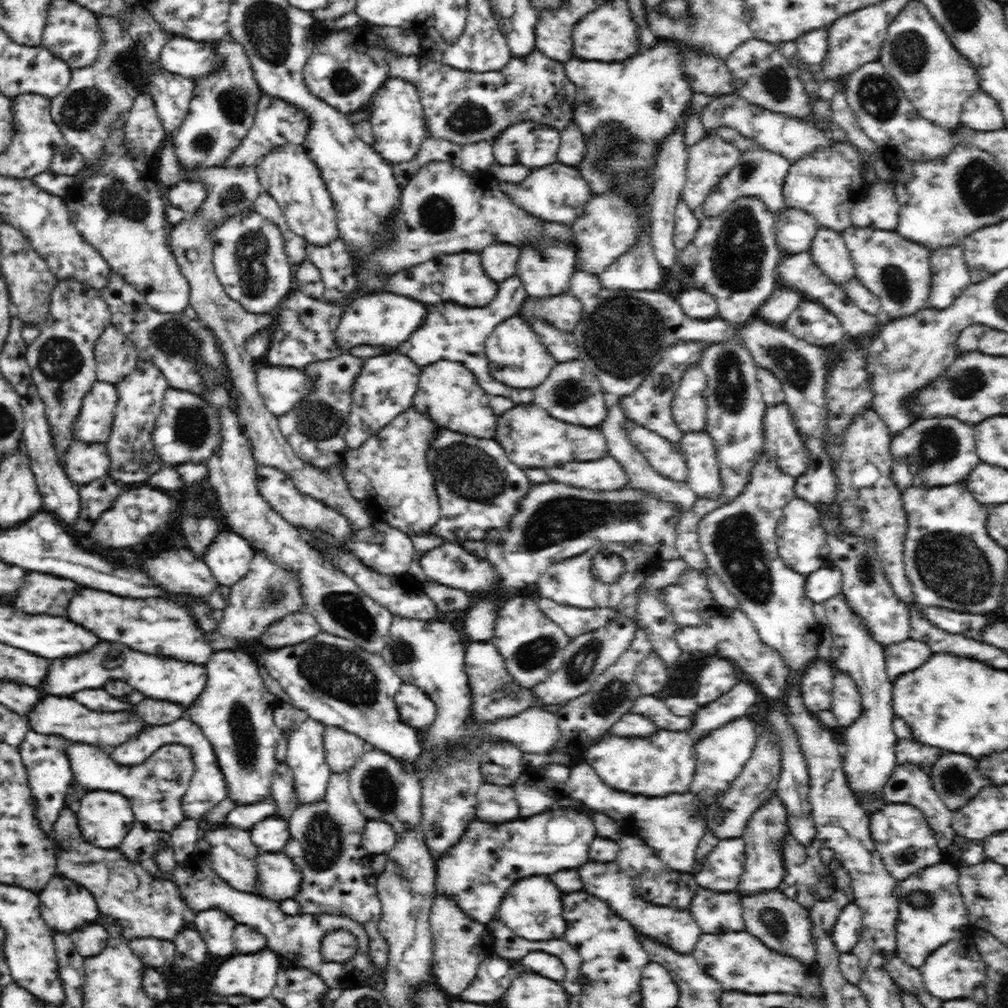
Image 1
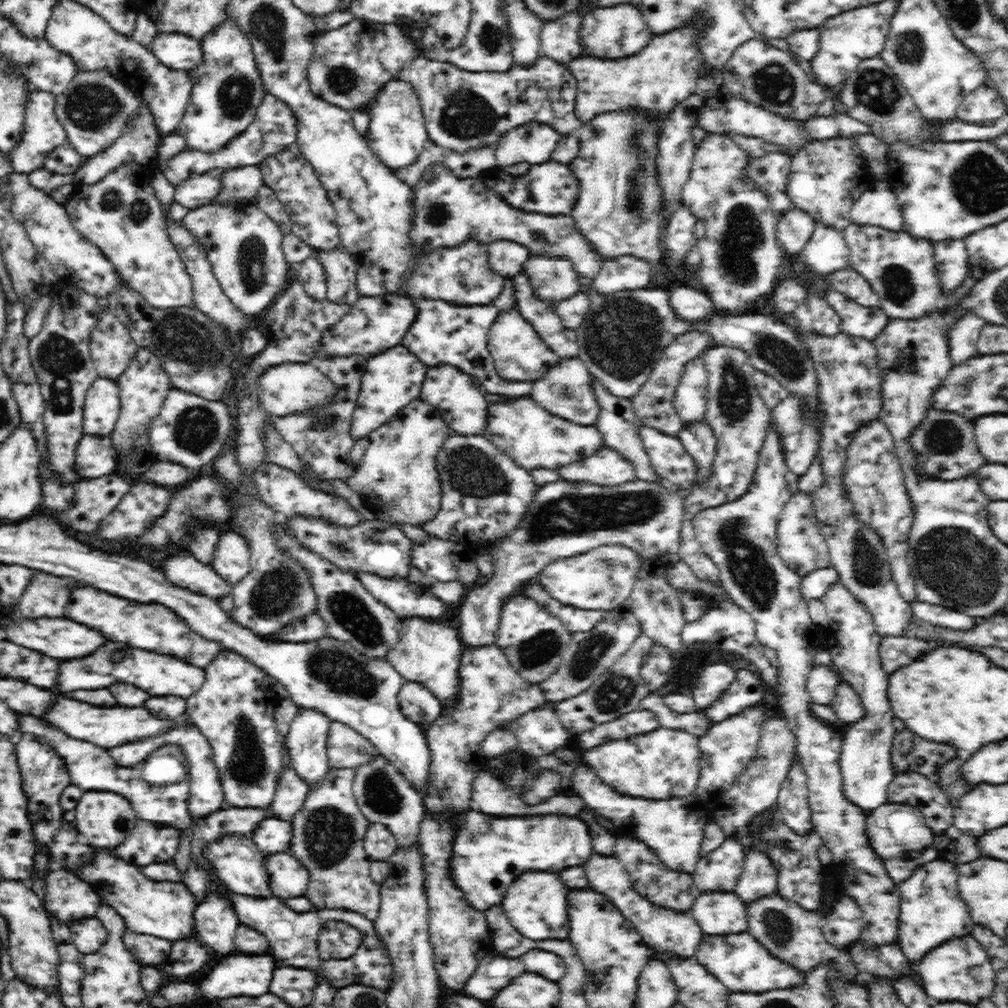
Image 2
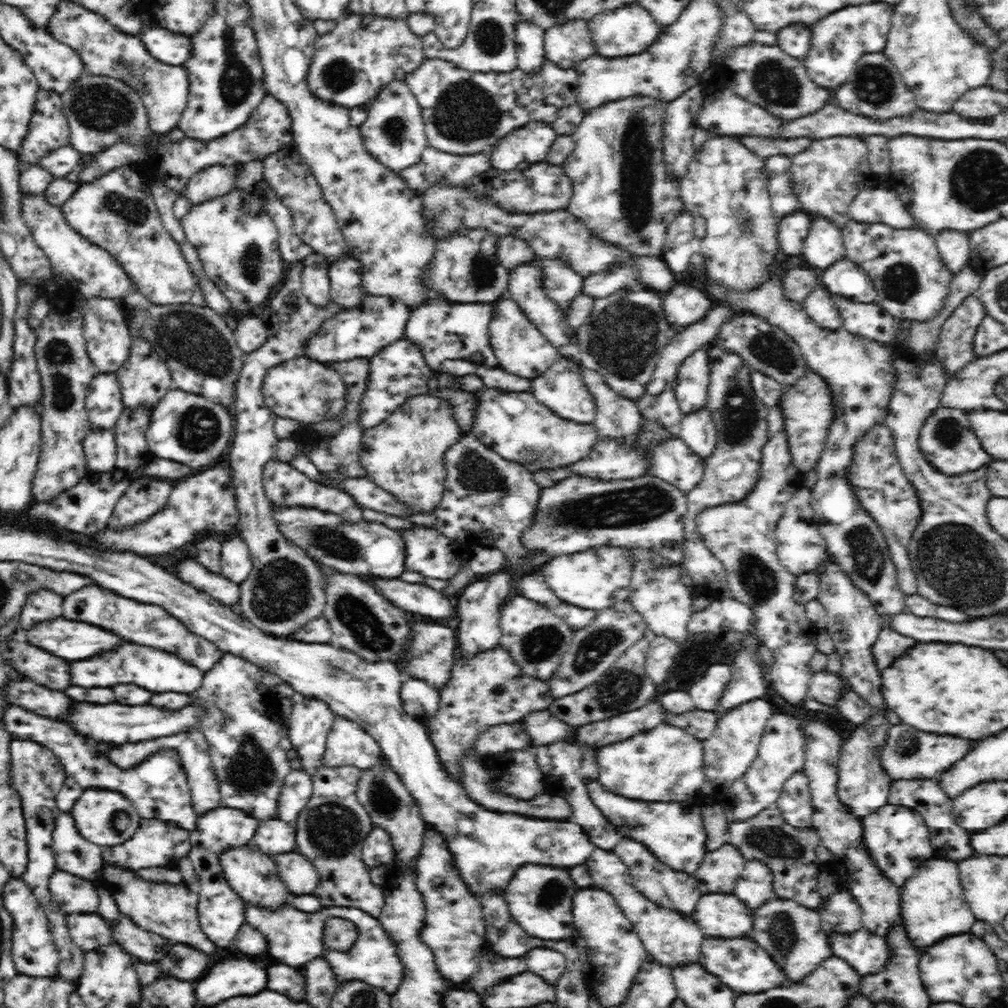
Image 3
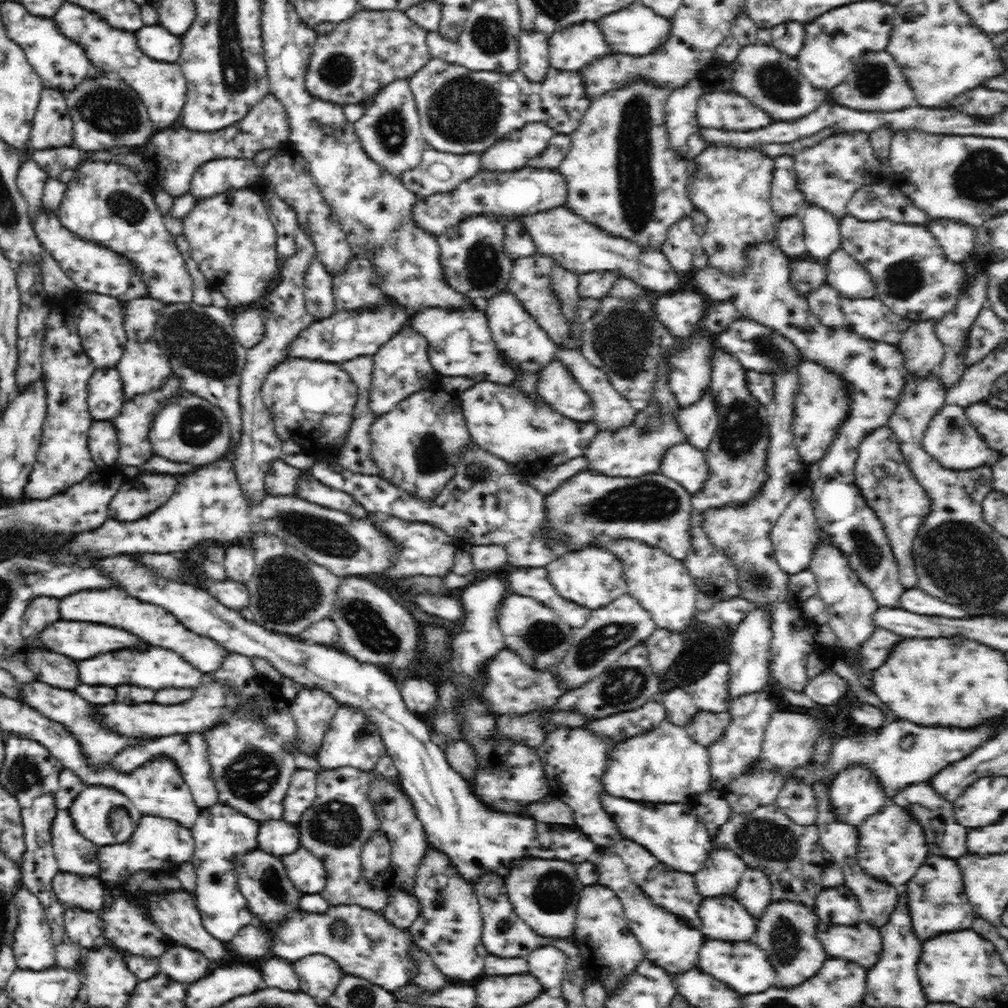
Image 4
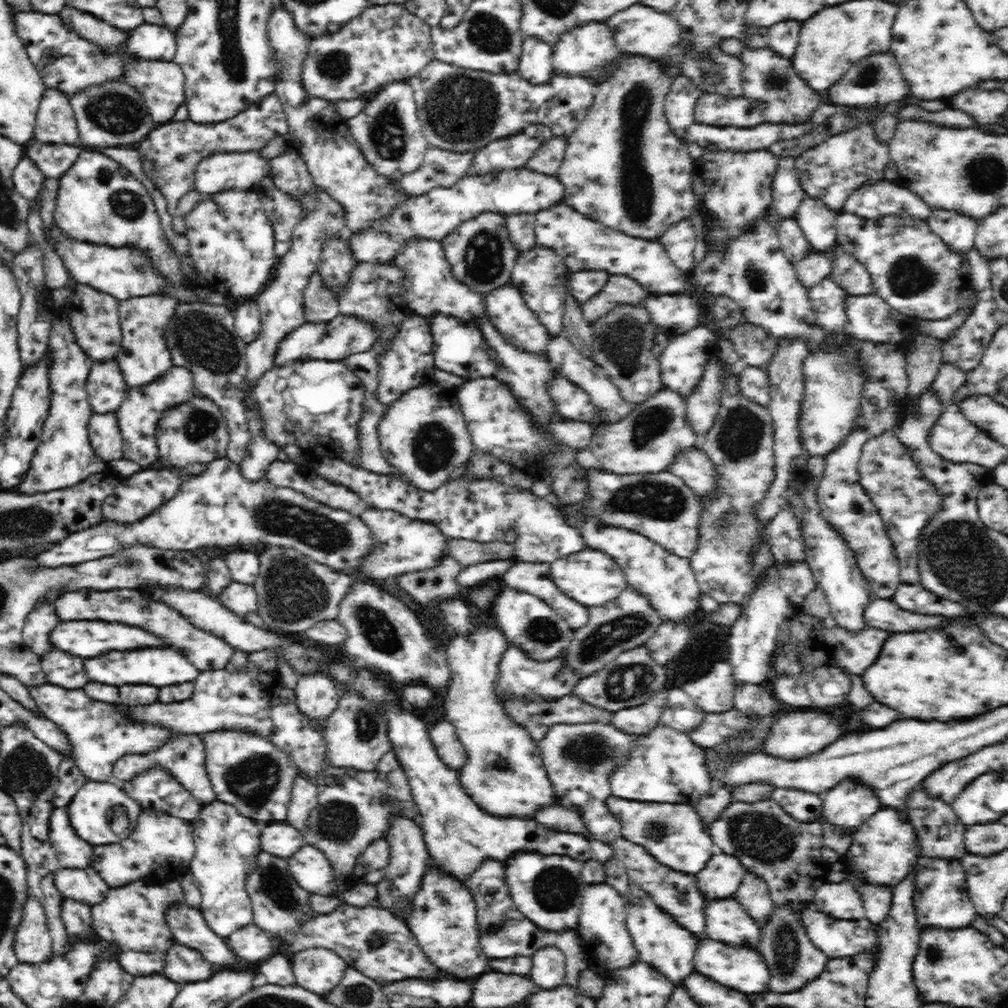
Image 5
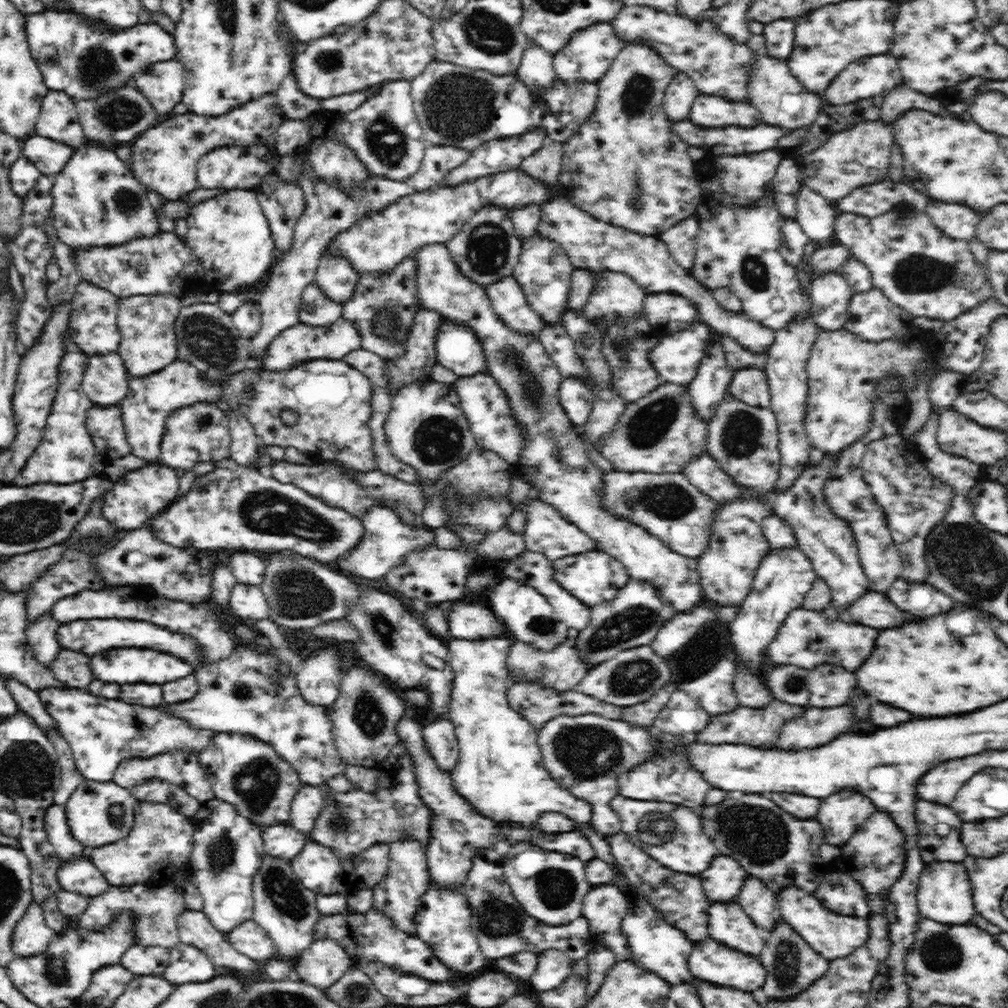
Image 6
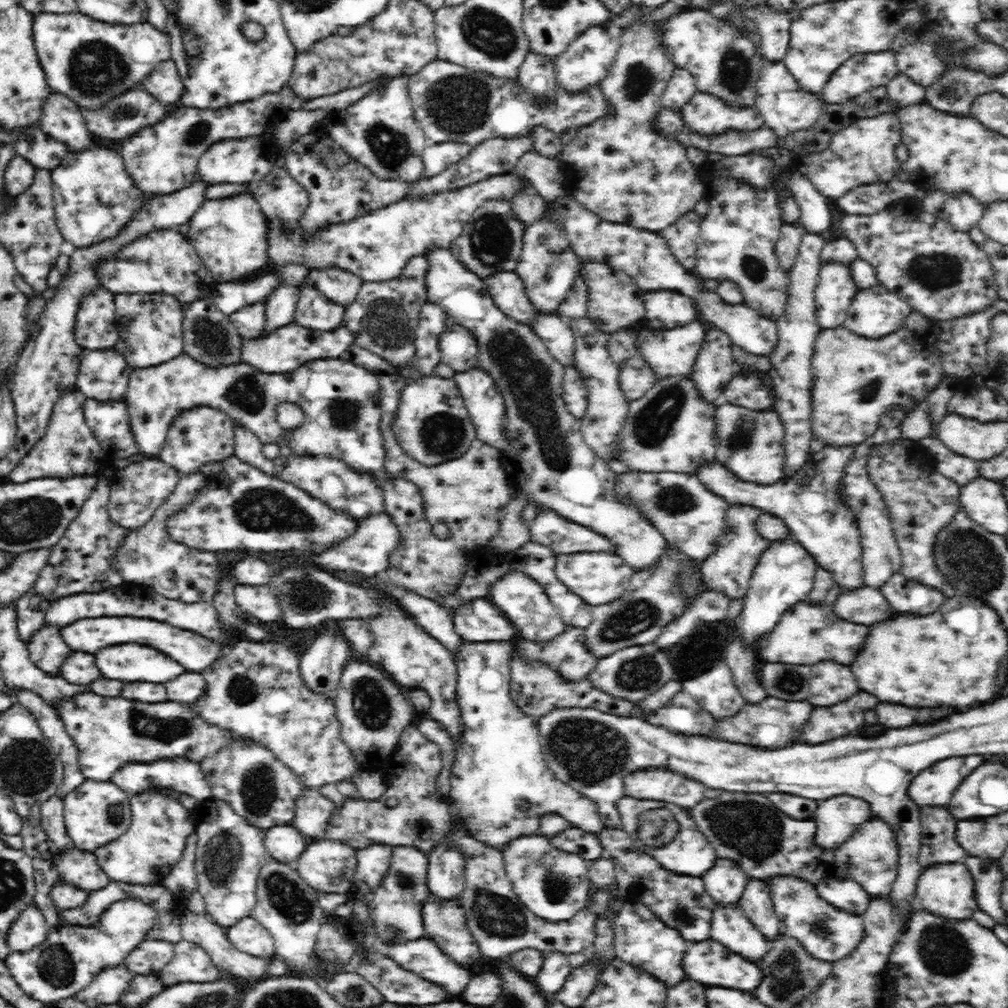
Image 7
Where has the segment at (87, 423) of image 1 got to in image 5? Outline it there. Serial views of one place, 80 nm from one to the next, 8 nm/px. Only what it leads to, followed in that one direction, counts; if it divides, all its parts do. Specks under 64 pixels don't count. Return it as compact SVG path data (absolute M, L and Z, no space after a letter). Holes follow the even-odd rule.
M117 361L95 362L87 376L86 390L93 413L116 413L128 396Z

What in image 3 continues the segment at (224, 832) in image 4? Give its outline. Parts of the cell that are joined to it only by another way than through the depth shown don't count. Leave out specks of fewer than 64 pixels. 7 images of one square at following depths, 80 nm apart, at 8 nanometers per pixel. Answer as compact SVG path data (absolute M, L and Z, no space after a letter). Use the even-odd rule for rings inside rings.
M222 805L199 815L194 830L190 831L190 852L187 857L192 861L198 878L198 922L204 935L218 948L234 946L233 940L242 924L245 924L243 898L226 881L222 866L218 864L218 856L227 847L242 847L242 844L254 843L252 840L256 828L258 820L254 820L250 812Z

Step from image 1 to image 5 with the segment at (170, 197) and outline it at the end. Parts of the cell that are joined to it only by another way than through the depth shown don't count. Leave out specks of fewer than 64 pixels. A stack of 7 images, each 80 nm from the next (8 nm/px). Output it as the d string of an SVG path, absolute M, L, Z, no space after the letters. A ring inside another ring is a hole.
M258 151L214 153L201 161L195 170L194 189L207 195L230 189L251 190L270 171L268 160Z

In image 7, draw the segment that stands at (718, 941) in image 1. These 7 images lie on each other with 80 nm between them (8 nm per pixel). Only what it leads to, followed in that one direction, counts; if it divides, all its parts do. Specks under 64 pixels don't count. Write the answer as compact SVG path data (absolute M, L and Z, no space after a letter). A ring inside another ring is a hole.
M712 938L704 940L704 942L696 942L688 948L686 956L684 956L684 972L702 984L712 984L712 986L724 986L724 988L746 988L746 992L752 992L758 988L758 982L761 984L763 972L759 970L759 966L752 960L742 960L742 956L734 954L728 950L726 946L722 946L717 940Z

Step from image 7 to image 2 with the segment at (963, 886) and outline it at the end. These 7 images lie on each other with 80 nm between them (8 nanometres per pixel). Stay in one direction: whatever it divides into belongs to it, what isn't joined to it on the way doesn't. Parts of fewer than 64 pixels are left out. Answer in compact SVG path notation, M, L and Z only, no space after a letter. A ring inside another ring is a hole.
M938 858L917 868L904 883L897 884L900 916L896 943L912 965L918 964L927 952L947 940L971 934L975 924L960 896L957 882L956 865Z

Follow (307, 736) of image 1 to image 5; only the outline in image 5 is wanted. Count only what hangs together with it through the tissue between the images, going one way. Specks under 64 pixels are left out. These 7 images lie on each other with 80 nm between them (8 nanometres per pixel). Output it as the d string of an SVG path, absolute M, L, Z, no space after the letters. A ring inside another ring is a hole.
M310 672L310 675L302 675L295 688L295 695L294 701L296 701L298 711L309 716L310 720L313 720L313 724L321 724L321 728L324 728L325 720L336 710L341 699L336 681L330 679L328 675L322 675L322 672Z

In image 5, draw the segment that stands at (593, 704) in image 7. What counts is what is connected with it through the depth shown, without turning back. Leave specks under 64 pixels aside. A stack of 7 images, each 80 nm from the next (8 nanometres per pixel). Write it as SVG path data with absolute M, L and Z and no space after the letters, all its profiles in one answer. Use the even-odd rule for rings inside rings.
M564 695L554 701L518 701L510 699L504 704L506 715L521 724L529 732L537 744L554 723L593 723L606 722L612 718L613 712L598 709L574 695Z

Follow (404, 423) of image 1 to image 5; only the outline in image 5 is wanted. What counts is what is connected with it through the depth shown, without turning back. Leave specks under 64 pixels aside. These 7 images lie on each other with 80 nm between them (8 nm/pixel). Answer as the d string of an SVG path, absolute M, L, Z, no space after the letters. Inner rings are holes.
M436 383L418 385L398 397L382 414L376 433L382 457L396 468L390 475L428 493L457 476L476 451L456 391Z

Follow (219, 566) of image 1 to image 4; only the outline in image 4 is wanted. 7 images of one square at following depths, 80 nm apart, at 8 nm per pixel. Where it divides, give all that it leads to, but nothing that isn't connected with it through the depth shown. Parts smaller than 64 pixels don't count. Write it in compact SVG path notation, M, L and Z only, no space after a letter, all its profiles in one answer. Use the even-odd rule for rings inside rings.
M246 542L227 544L225 547L224 566L228 580L248 583L257 566L254 555Z

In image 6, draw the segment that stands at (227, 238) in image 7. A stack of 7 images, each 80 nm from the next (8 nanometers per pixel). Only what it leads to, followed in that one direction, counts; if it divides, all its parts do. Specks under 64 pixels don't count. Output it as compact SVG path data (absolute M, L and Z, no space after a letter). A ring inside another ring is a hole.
M232 189L224 191L210 200L206 200L192 206L187 222L187 233L185 234L185 244L192 249L194 255L200 259L205 270L205 278L209 283L209 290L212 292L238 293L248 289L258 288L260 280L264 276L268 277L268 272L275 264L274 241L269 227L269 220L265 217L262 207L256 194L251 189Z

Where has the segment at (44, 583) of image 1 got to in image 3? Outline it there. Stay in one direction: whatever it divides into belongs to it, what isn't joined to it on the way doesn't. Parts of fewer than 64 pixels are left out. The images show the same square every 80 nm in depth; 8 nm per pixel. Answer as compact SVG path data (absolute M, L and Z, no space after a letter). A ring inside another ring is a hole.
M50 589L30 592L24 606L22 606L22 618L20 619L21 631L26 628L34 627L38 622L44 620L54 620L62 616L62 602L64 596L57 592L50 591Z

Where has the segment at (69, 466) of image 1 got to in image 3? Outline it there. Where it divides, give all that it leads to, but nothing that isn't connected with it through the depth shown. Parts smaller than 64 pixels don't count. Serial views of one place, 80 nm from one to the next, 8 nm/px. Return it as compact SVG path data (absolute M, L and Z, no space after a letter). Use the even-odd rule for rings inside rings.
M113 430L90 431L84 438L82 449L86 459L86 472L105 473L116 467L117 444Z

